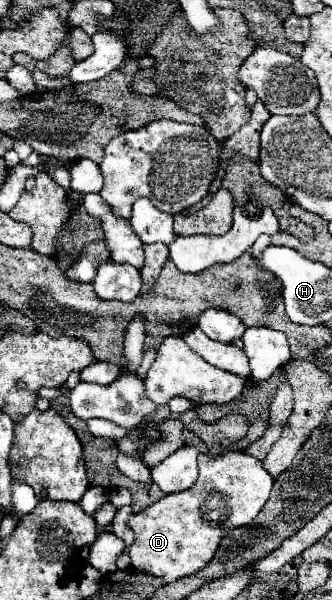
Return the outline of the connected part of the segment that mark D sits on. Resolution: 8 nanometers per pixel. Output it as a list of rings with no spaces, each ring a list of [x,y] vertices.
[[[229,451],[217,459],[199,455],[199,479],[191,489],[167,495],[127,519],[129,529],[135,533],[131,565],[141,573],[163,577],[165,583],[193,575],[213,559],[227,529],[243,527],[257,517],[271,487],[271,475],[259,459],[247,453]]]

